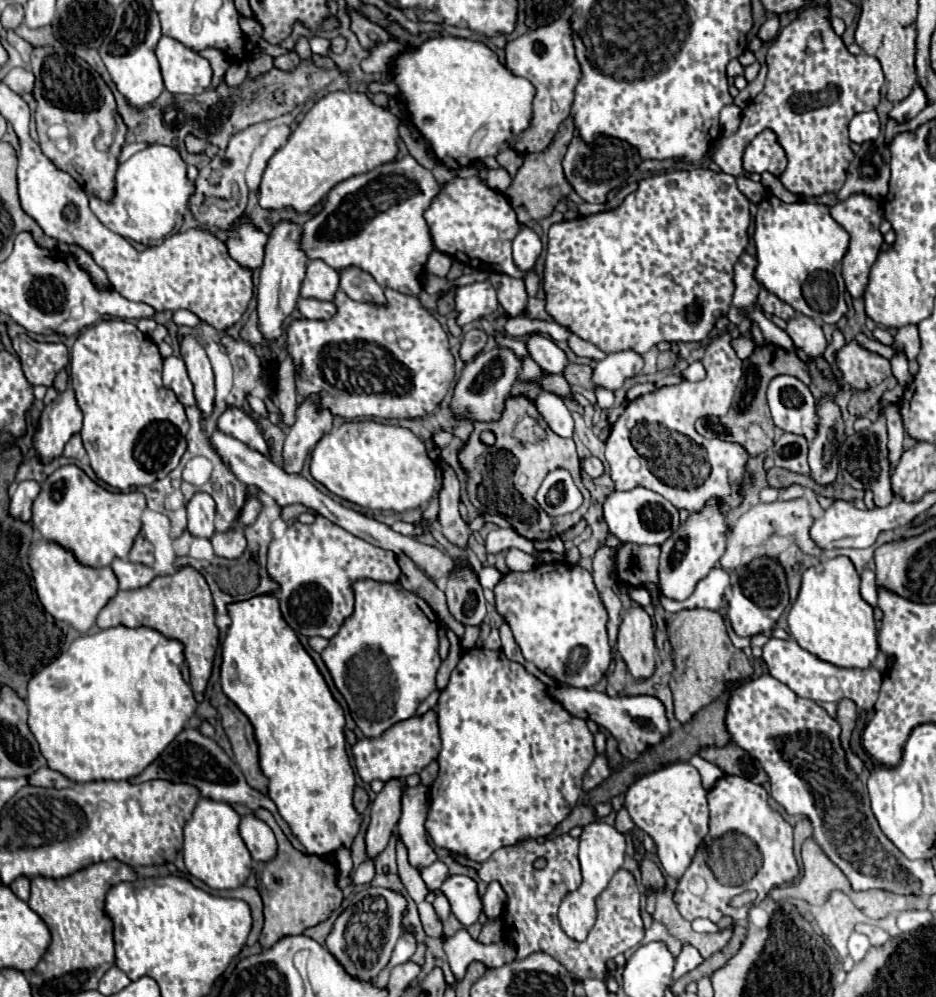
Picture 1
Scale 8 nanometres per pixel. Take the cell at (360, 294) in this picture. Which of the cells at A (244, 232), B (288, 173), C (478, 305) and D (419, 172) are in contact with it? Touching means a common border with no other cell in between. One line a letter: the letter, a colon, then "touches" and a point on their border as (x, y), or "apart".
A: apart
B: apart
C: apart
D: touches (367, 272)

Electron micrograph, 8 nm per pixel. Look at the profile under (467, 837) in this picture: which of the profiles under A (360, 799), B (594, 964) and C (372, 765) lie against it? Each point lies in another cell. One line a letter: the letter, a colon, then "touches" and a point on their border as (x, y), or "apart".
A: apart
B: touches (507, 844)
C: touches (438, 733)

